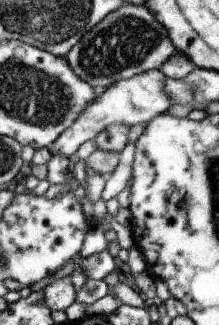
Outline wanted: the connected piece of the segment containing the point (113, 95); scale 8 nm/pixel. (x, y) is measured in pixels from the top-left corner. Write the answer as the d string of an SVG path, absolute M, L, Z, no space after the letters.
M150 70L120 81L108 89L101 90L100 99L96 99L96 103L92 103L90 107L78 119L72 127L69 127L58 139L54 145L49 148L51 155L62 155L62 157L70 157L77 153L77 150L87 141L95 140L106 127L110 124L124 123L132 129L138 124L147 124L154 121L156 117L165 114L172 107L172 97L166 95L166 77L167 75L160 70Z

